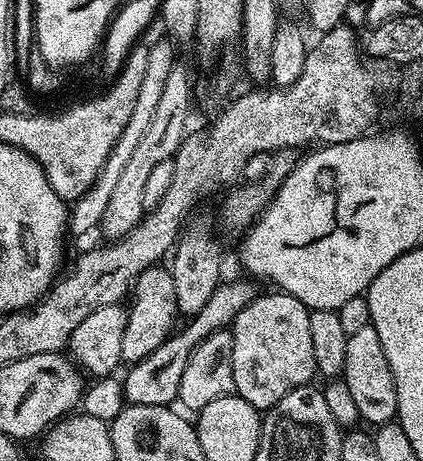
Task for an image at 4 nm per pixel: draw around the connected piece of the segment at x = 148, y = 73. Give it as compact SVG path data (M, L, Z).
M157 43L151 45L149 64L145 67L145 80L142 81L141 92L137 95L137 107L133 107L133 115L129 117L129 123L125 125L121 139L117 139L117 143L109 151L101 171L95 176L94 183L88 187L85 195L78 197L70 206L69 229L72 234L99 229L99 221L105 215L105 206L109 204L109 198L113 195L113 187L117 187L117 179L121 179L121 171L125 171L125 163L129 163L129 158L133 155L133 150L137 148L137 143L141 143L141 135L145 135L145 130L153 119L153 110L157 107L162 88L165 87L165 79L169 79L169 71L177 63L174 53L176 50L170 44L167 45L157 45Z

